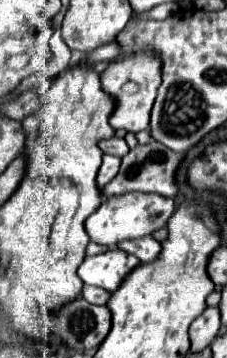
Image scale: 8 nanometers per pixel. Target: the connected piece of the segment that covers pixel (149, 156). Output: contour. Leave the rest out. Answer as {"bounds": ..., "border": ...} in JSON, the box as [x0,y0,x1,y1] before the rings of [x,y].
{"bounds":[103,141,185,197],"border":[[[151,141],[147,145],[137,145],[123,157],[117,177],[107,187],[103,187],[103,193],[121,195],[127,191],[143,191],[143,193],[159,193],[165,197],[175,197],[179,191],[177,169],[181,167],[183,159],[185,159],[183,153],[175,153],[169,147],[163,147],[159,141]]]}

